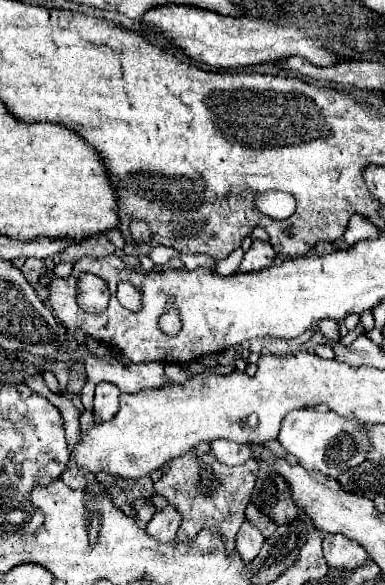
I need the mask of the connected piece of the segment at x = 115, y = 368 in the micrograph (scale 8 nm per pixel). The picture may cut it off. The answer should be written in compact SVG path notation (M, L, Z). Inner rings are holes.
M85 350L85 366L88 381L82 389L81 401L86 410L93 411L94 387L107 380L115 384L121 392L139 392L145 388L161 388L171 384L163 372L163 362L145 362L145 364L121 364L119 360L95 358Z

